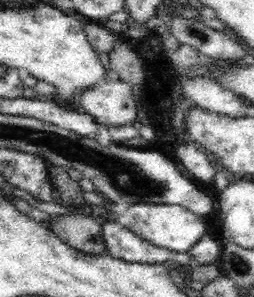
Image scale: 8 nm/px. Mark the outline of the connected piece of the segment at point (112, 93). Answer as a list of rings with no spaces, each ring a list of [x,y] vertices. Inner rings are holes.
[[[113,75],[99,82],[90,92],[83,93],[78,105],[99,124],[112,127],[135,125],[137,116],[133,87]]]

